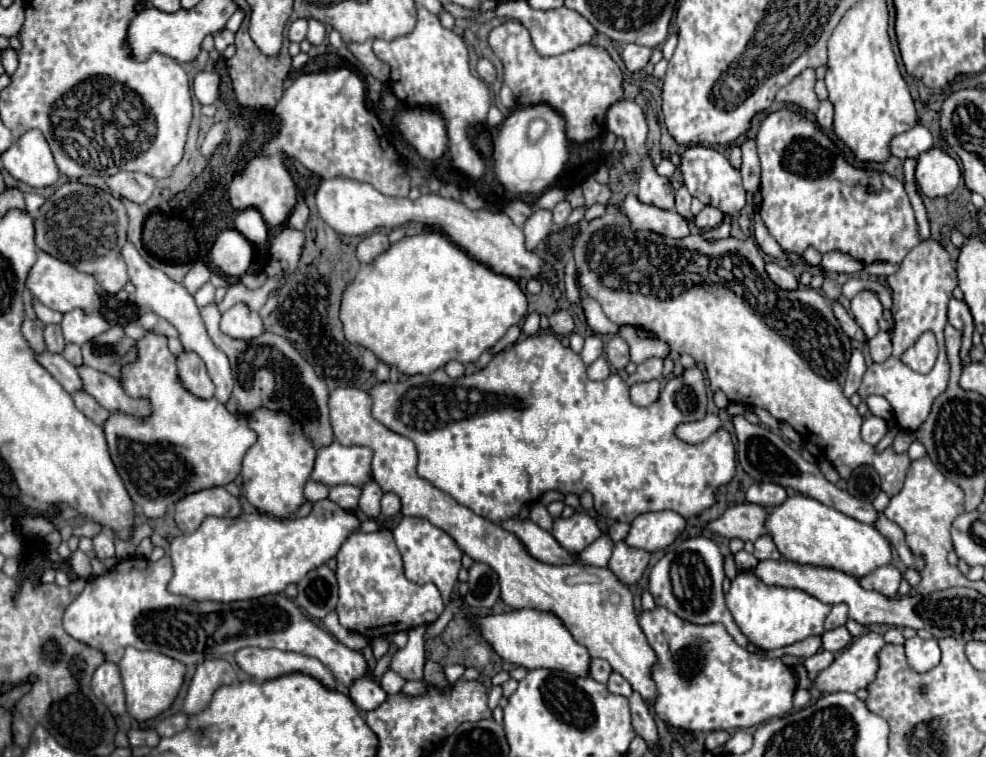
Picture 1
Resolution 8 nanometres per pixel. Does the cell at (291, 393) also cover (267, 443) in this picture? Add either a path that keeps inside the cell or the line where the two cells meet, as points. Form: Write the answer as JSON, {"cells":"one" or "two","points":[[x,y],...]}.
{"cells":"two","points":[[247,417],[252,415],[257,409],[262,408],[289,414],[289,417],[302,427],[305,437],[317,450]]}

